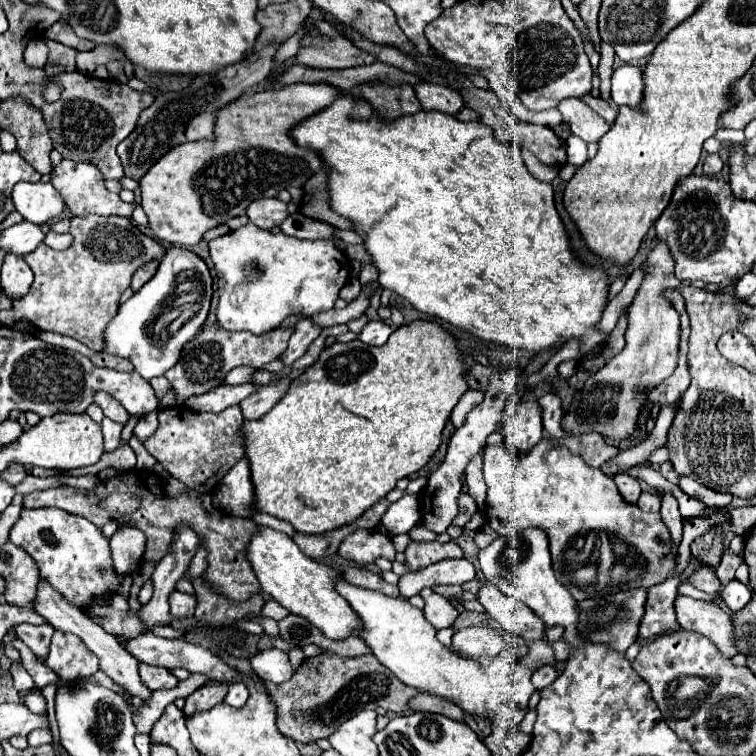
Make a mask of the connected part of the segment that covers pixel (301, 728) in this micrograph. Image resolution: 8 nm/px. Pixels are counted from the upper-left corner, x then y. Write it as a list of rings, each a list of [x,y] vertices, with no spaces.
[[[323,653],[305,659],[289,683],[275,685],[263,681],[265,691],[277,707],[277,729],[299,743],[315,743],[319,739],[329,739],[341,723],[353,717],[361,709],[383,707],[387,711],[405,713],[409,711],[409,701],[421,691],[401,683],[389,669],[385,669],[373,653],[359,657],[341,657],[335,653]]]

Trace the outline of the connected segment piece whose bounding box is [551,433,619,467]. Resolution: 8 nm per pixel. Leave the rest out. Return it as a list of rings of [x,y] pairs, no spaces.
[[[587,433],[579,437],[565,437],[565,439],[553,439],[553,443],[563,443],[567,445],[573,453],[581,455],[591,467],[601,467],[609,459],[613,459],[619,451],[619,447],[609,445],[599,433]]]

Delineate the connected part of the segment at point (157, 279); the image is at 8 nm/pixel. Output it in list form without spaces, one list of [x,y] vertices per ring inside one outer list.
[[[173,247],[173,249],[169,249],[169,251],[165,253],[165,257],[161,259],[155,277],[153,277],[149,283],[145,283],[137,293],[133,293],[133,295],[119,307],[119,313],[113,317],[113,321],[109,323],[109,327],[107,327],[107,331],[105,331],[105,347],[103,347],[103,351],[109,351],[109,353],[119,355],[119,357],[127,357],[127,359],[133,363],[135,371],[137,371],[143,379],[147,379],[147,381],[151,381],[153,377],[161,377],[167,369],[171,369],[173,365],[177,365],[177,361],[179,361],[179,357],[181,357],[181,349],[185,347],[187,341],[191,341],[191,339],[199,333],[199,329],[203,327],[203,323],[205,323],[205,319],[207,319],[209,303],[205,301],[203,307],[197,311],[197,315],[193,315],[193,317],[187,321],[187,327],[181,327],[181,329],[179,329],[175,335],[171,335],[165,343],[157,343],[157,341],[153,339],[153,335],[149,333],[151,325],[153,325],[153,323],[157,321],[157,317],[163,313],[165,299],[167,299],[167,297],[171,295],[171,291],[175,291],[175,287],[177,287],[177,275],[179,275],[181,271],[187,271],[187,269],[191,269],[191,271],[195,271],[195,273],[199,275],[199,281],[201,281],[201,285],[203,285],[203,291],[207,291],[207,299],[211,301],[211,295],[213,295],[213,287],[211,287],[211,285],[213,285],[213,279],[211,279],[211,275],[209,275],[209,269],[207,269],[205,261],[203,261],[199,255],[195,255],[193,251],[189,251],[189,249]]]

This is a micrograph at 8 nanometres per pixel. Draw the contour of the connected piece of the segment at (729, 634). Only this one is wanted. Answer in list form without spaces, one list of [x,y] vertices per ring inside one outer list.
[[[677,595],[675,615],[681,629],[705,635],[715,643],[723,657],[729,659],[737,655],[737,649],[733,645],[733,625],[729,621],[729,613],[723,611],[715,601],[697,601],[693,597]]]

